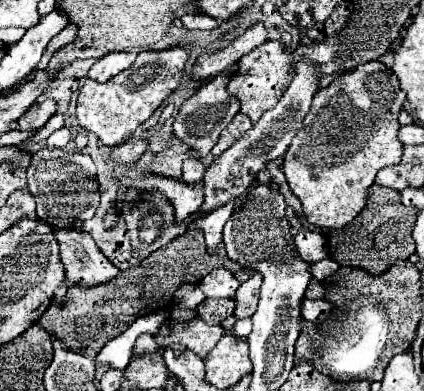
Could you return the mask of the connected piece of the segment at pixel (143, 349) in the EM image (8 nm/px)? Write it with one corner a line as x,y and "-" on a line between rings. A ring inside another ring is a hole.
144,333
137,338
132,357
140,356
147,352
153,352
157,350
159,345
156,343
154,337
150,334

